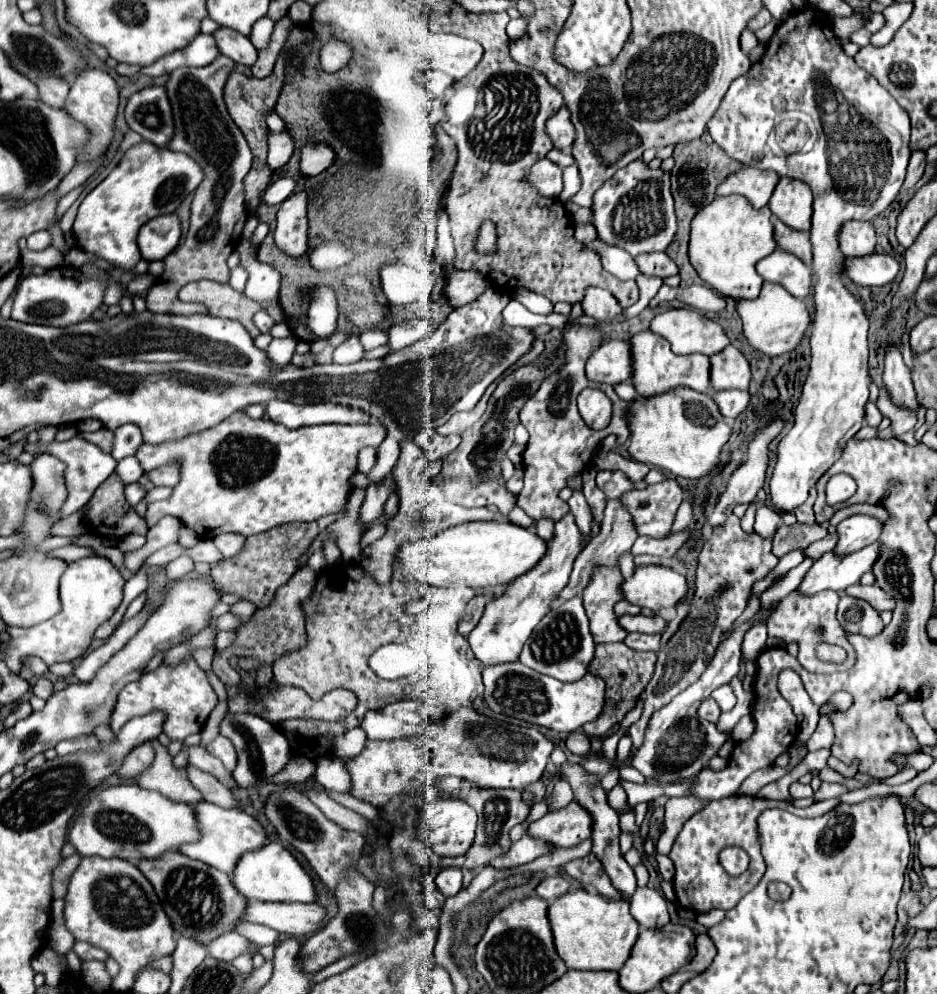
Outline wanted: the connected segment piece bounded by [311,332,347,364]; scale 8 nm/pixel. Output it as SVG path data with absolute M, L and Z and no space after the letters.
M335 332L335 334L331 334L329 338L319 338L319 340L315 340L315 342L311 344L311 352L315 354L317 364L329 364L333 350L335 350L341 342L345 342L345 338L347 338L345 332Z

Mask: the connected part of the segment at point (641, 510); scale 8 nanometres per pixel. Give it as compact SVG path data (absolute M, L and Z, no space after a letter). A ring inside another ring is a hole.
M667 478L659 484L649 484L645 490L627 492L623 502L633 516L637 534L663 538L669 534L671 522L683 498L679 484L673 478Z

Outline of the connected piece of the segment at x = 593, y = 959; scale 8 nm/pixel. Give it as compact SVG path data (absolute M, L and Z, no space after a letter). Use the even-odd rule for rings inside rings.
M583 888L569 890L565 896L553 900L547 910L547 916L549 916L557 954L561 956L561 960L565 960L567 968L575 968L575 970L619 970L623 962L629 958L629 952L639 936L639 924L629 914L629 904L625 900L609 900L601 894L587 892Z

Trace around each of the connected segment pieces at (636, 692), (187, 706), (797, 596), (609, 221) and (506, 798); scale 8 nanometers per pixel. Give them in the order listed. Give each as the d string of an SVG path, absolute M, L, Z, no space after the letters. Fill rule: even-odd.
M623 642L619 644L599 644L597 650L595 650L595 660L591 662L589 666L589 672L601 676L607 684L607 692L605 692L605 700L607 700L607 706L603 710L603 714L599 716L597 722L591 722L591 724L585 724L583 730L585 734L593 736L593 738L603 738L611 732L611 728L615 724L619 724L627 714L629 710L633 710L637 706L637 702L641 700L641 694L647 686L647 682L651 680L651 674L653 674L653 668L655 668L655 660L657 656L653 652L637 652L637 650L631 650L629 646L625 646ZM613 698L623 698L619 706L613 708Z
M187 660L175 668L159 666L157 670L145 674L143 678L129 682L121 690L115 712L111 716L111 730L117 734L121 730L121 726L125 726L131 718L135 718L139 714L149 714L151 710L159 708L167 714L163 732L171 740L185 740L189 734L201 732L203 724L207 722L207 716L211 714L211 710L215 706L217 706L217 694L213 692L211 684L207 680L207 674L197 666L195 660Z
M823 590L817 592L813 596L801 596L801 592L791 592L789 596L785 596L779 606L775 608L775 612L771 614L771 618L767 620L767 628L769 628L769 636L771 638L779 638L785 644L789 642L797 642L799 644L799 656L797 660L801 662L803 668L807 668L809 672L821 672L821 674L829 674L829 672L843 672L849 670L855 664L855 650L853 646L847 642L845 638L845 630L839 626L835 612L837 612L837 602L839 602L839 594L833 590ZM819 642L829 642L829 644L837 644L841 648L845 648L847 652L847 660L843 664L825 664L821 660L815 658L815 646Z
M641 160L617 170L613 178L607 180L593 196L591 224L601 242L617 246L631 256L663 252L677 232L673 196L669 190L669 172L661 168L649 170Z
M441 778L439 782L435 782L437 790L441 792L441 796L445 798L457 798L457 800L465 800L469 806L475 808L479 822L477 822L477 834L475 834L475 864L479 866L489 866L495 856L503 856L509 846L509 832L515 824L523 822L529 814L529 806L521 800L521 792L519 790L497 790L497 788L477 788L477 784L469 784L467 780L461 778Z

